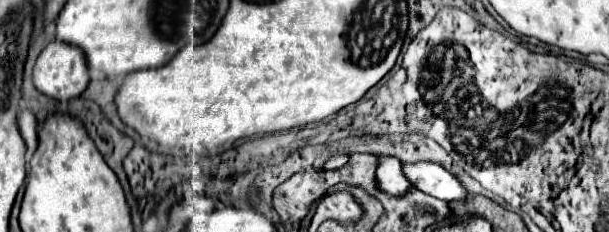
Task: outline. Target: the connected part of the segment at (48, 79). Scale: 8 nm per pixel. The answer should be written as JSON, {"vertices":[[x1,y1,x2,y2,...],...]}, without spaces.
{"vertices":[[51,42,39,54,33,66,35,88,53,100,73,100,83,94,89,84,89,72,77,48,65,48,61,42]]}

